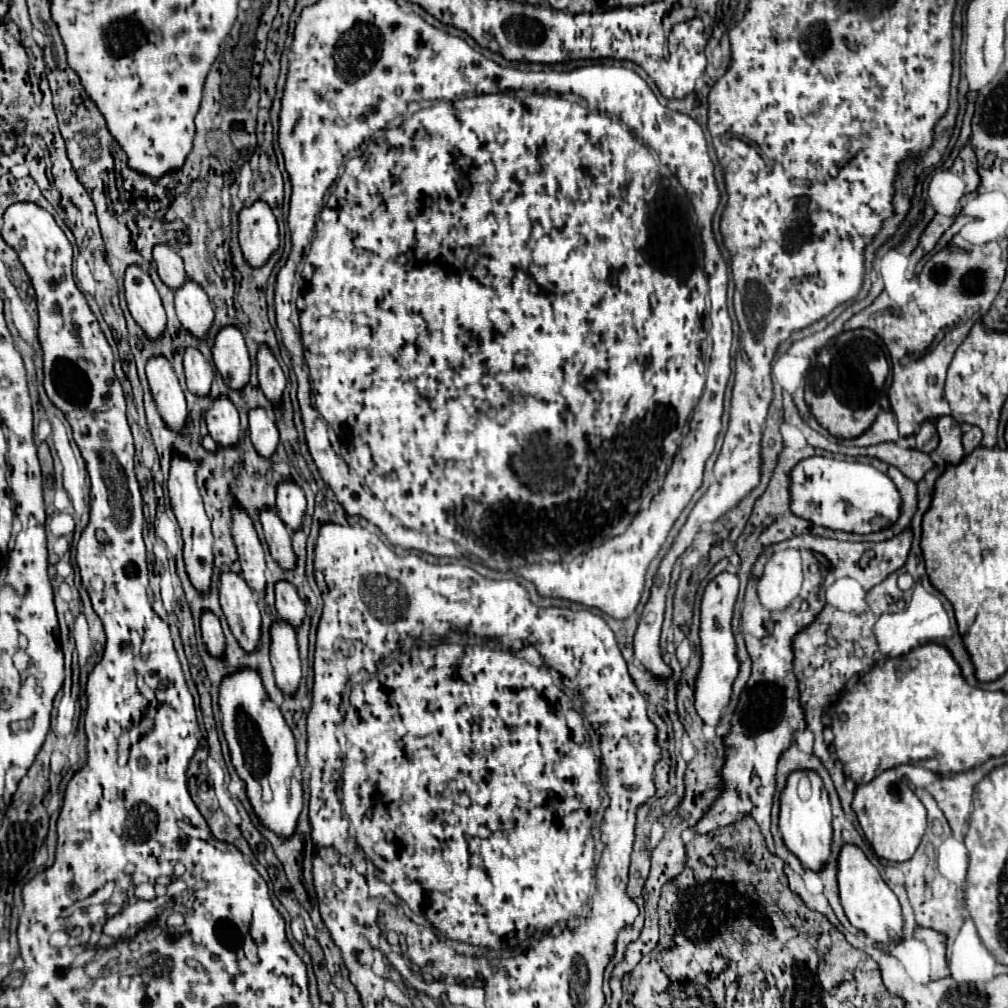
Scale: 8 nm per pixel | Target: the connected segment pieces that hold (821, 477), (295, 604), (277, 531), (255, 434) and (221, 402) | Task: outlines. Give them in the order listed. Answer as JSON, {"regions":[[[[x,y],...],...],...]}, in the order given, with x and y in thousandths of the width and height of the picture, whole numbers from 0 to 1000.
{"regions":[[[[817,452],[796,456],[786,466],[784,504],[790,512],[812,522],[847,530],[865,530],[885,522],[895,508],[895,494],[889,480],[873,466],[855,458],[839,458]]],[[[286,575],[274,577],[274,605],[276,605],[276,611],[280,615],[284,615],[292,621],[298,621],[300,615],[302,615],[304,601],[296,591],[294,581]]],[[[260,504],[256,514],[258,514],[260,526],[262,526],[262,532],[264,532],[264,538],[272,556],[276,556],[280,563],[292,563],[294,552],[288,540],[286,524],[282,524],[282,518],[276,514],[276,510],[270,504]]],[[[250,405],[250,409],[246,409],[246,417],[248,417],[248,435],[252,444],[256,446],[258,452],[268,454],[276,440],[274,419],[268,415],[264,405]]],[[[214,393],[210,397],[210,403],[204,407],[202,415],[204,415],[208,433],[216,440],[230,442],[236,438],[238,415],[236,415],[234,403],[230,401],[230,397],[226,397],[226,393]]]]}

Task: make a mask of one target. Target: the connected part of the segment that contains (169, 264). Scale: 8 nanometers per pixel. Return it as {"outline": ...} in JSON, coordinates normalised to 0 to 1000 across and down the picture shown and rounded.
{"outline":[[[155,242],[151,252],[157,264],[157,274],[161,276],[163,282],[167,282],[169,286],[177,286],[179,282],[183,282],[183,276],[185,276],[183,260],[179,258],[179,254],[169,242]]]}

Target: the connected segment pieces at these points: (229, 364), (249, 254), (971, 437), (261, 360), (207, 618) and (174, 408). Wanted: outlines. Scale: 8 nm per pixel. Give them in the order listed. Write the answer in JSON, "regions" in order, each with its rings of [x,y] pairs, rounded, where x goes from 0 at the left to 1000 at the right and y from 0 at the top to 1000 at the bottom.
{"regions":[[[[228,321],[214,331],[210,353],[214,367],[228,385],[238,387],[244,383],[248,375],[248,353],[242,341],[242,333],[234,323]]],[[[254,198],[250,204],[244,204],[238,208],[238,246],[242,250],[242,256],[246,258],[248,264],[260,264],[264,262],[264,258],[274,250],[276,246],[276,222],[274,222],[274,214],[270,212],[268,204],[262,198]]],[[[964,423],[964,425],[956,431],[956,435],[954,435],[954,438],[956,438],[956,448],[958,448],[958,450],[964,450],[964,446],[972,442],[972,437],[974,437],[974,427],[968,425],[968,423]]],[[[258,341],[256,351],[254,351],[254,361],[256,361],[258,385],[262,387],[264,395],[270,397],[270,401],[276,401],[284,383],[284,375],[276,357],[272,355],[270,347],[264,341]]],[[[202,605],[200,613],[198,613],[198,623],[200,623],[200,631],[202,631],[206,647],[210,651],[218,651],[222,647],[222,629],[220,629],[216,611],[212,607]]],[[[163,353],[149,355],[145,361],[145,373],[161,417],[165,419],[167,425],[181,427],[187,407],[185,407],[183,389],[179,385],[179,379],[173,371],[169,357]]]]}

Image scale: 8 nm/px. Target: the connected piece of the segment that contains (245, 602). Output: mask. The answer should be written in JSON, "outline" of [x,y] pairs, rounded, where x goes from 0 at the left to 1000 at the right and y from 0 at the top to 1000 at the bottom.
{"outline":[[[224,565],[218,569],[218,601],[226,615],[230,629],[238,637],[238,641],[244,647],[254,645],[256,635],[258,635],[258,605],[254,601],[254,587],[250,587],[250,583],[246,583],[246,579],[242,579],[242,573],[230,565]]]}

